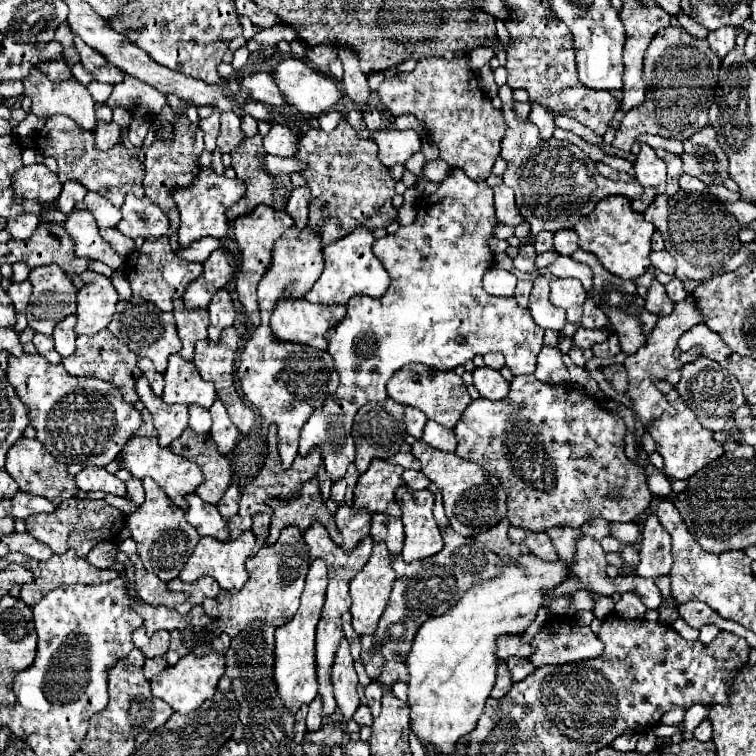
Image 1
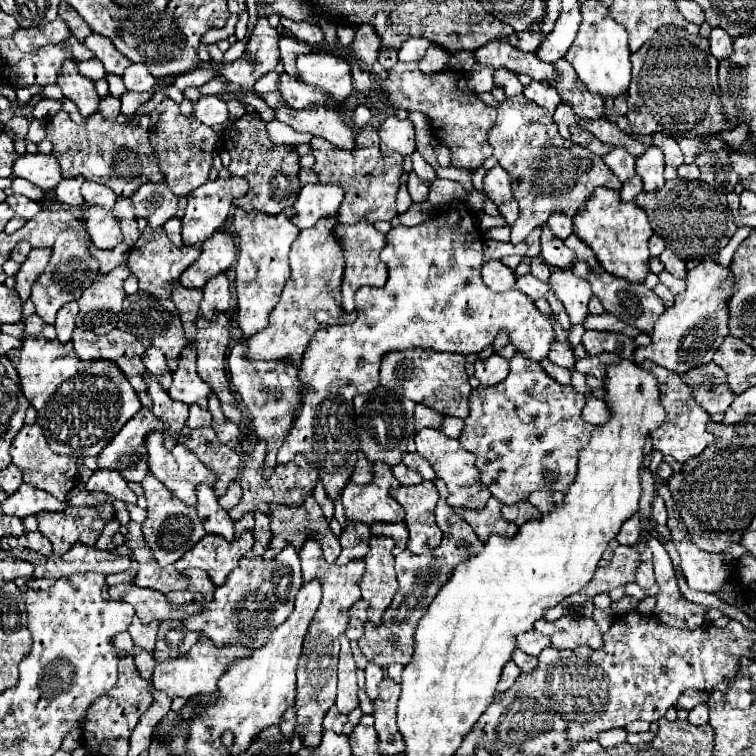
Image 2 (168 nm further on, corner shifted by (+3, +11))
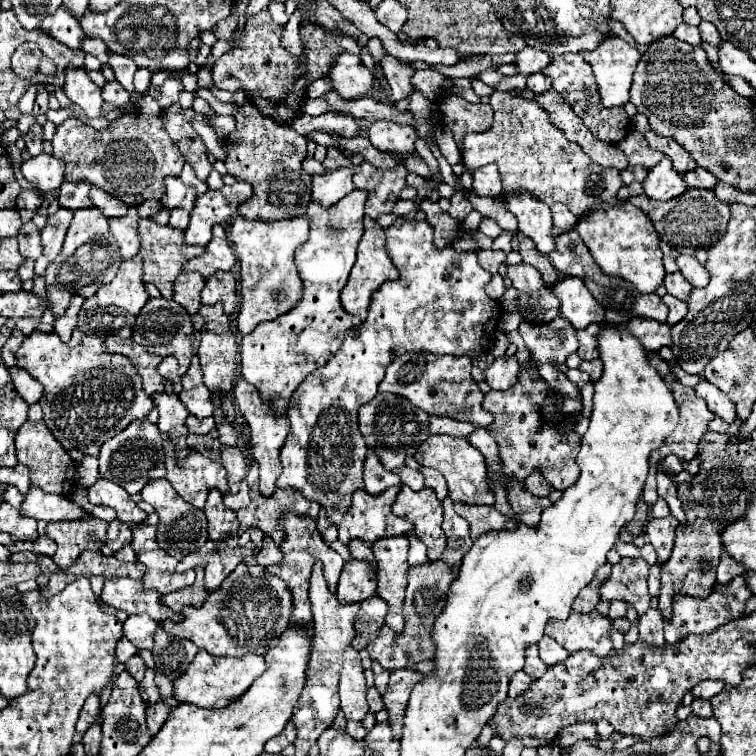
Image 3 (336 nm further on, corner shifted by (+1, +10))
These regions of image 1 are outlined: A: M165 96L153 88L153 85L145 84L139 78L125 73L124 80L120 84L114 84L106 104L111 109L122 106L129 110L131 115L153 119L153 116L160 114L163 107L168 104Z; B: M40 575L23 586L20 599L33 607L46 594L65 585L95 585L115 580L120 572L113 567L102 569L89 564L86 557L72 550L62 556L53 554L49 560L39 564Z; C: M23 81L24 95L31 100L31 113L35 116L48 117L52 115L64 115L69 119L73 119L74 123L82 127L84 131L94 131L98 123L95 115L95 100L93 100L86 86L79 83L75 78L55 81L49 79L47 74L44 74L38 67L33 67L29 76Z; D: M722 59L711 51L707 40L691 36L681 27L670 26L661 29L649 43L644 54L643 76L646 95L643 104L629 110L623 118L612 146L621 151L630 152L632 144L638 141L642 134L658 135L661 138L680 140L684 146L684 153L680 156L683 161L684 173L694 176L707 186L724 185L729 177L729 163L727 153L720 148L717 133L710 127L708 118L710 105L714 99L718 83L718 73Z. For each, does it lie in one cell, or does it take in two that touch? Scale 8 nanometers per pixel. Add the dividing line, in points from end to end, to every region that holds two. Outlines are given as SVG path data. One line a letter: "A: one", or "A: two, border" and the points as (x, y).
A: one
B: one
C: one
D: two, border (709, 127), (702, 127), (682, 143)

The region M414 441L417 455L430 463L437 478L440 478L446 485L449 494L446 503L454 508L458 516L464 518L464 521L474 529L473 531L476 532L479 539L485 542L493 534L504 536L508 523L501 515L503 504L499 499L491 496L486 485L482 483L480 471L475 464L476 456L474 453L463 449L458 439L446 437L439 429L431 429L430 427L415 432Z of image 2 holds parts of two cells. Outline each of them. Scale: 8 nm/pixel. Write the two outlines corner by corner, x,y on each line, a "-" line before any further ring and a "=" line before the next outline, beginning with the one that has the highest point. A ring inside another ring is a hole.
430,427
415,432
414,441
416,443
417,455
423,457
430,463
431,469
436,473
446,485
449,498
446,503
452,508
473,508
483,509
487,501
490,500
491,493
486,485
482,483
481,474
476,466
476,456
471,451
462,448
458,439
446,437
439,429
=
491,496
483,509
454,508
458,516
462,516
464,521
474,529
482,542
488,541
490,536
498,534
504,536
506,531
506,520
502,518
501,510
503,504
496,497

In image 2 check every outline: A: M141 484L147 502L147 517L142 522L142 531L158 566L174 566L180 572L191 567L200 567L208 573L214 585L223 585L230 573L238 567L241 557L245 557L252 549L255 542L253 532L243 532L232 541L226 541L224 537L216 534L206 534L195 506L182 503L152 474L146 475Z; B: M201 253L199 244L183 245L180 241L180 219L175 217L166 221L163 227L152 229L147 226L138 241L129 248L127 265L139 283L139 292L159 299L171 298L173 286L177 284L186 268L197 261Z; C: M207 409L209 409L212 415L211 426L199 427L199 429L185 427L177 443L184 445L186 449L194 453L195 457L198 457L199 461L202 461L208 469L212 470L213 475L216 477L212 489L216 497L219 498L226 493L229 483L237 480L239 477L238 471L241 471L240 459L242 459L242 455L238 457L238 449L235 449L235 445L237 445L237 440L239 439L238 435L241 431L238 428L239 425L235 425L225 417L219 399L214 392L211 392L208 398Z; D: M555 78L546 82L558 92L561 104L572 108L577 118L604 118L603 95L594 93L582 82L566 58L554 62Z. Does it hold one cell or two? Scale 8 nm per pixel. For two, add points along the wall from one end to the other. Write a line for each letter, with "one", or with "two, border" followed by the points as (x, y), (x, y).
A: two, border (207, 534), (202, 536), (172, 565)
B: two, border (163, 227), (165, 234), (175, 244), (181, 244)
C: two, border (210, 426), (224, 444), (234, 449)
D: one

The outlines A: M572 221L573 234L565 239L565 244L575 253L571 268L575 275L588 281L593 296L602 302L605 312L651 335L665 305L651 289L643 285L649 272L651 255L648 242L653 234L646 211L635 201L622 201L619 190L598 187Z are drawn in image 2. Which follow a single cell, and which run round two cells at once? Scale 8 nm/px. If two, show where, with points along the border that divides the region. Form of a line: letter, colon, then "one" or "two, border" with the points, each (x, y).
A: two, border (573, 234), (591, 250), (595, 258), (606, 270), (625, 280), (642, 284)

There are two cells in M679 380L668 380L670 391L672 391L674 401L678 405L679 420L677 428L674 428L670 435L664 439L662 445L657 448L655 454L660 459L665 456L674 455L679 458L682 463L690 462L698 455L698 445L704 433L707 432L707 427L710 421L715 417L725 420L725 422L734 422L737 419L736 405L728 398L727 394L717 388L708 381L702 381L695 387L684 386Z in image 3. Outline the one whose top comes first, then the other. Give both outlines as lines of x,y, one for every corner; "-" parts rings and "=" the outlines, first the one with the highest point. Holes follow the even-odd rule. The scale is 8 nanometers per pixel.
674,378
668,380
669,390
672,391
679,410
677,428
664,439
655,454
660,459
674,455
684,463
690,462
698,455
699,442
707,432
708,424
715,418
715,414
708,409
706,401
696,395
694,387
684,386
678,381
=
702,381
694,387
697,396
703,398
715,417
734,422
737,419
736,405
728,398
727,394
708,381

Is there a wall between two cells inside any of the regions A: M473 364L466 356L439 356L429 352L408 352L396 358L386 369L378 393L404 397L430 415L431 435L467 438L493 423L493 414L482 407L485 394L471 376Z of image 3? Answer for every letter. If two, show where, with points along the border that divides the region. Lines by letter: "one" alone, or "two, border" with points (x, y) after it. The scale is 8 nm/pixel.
A: two, border (430, 415), (446, 416), (454, 420), (475, 423), (481, 428)

